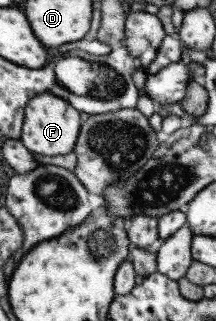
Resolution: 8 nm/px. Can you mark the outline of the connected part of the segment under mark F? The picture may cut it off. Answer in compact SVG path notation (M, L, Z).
M50 92L32 96L23 109L20 143L32 154L64 155L72 151L81 127L82 113Z

